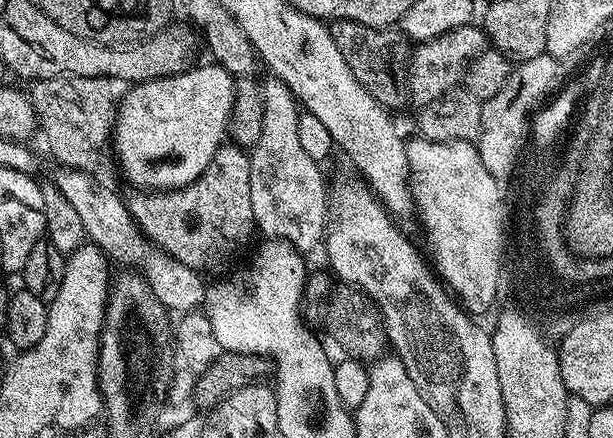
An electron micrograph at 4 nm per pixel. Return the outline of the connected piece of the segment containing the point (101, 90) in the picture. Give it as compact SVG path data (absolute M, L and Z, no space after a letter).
M53 77L35 81L29 86L30 101L34 104L34 113L40 133L46 136L46 145L50 153L64 169L93 170L94 164L102 157L102 148L107 148L112 137L116 116L115 82L108 77Z

